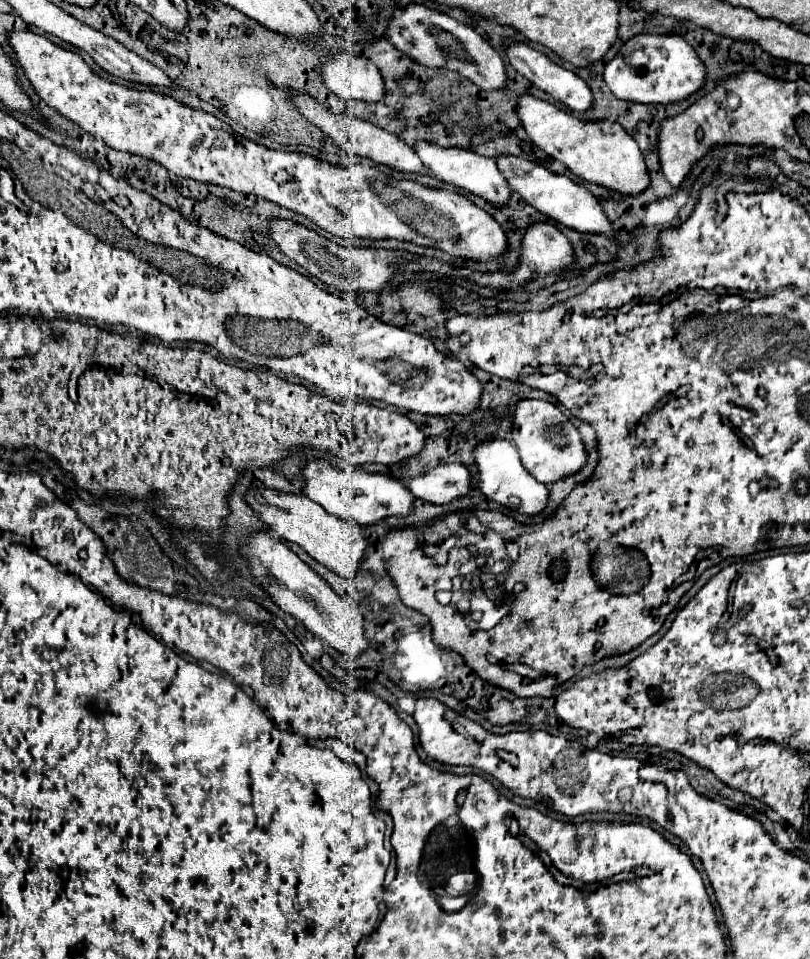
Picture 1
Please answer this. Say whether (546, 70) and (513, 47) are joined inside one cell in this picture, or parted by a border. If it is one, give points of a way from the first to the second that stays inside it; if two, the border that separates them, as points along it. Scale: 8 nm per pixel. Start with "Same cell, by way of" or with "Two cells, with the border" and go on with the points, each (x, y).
Same cell, by way of (529, 59)

